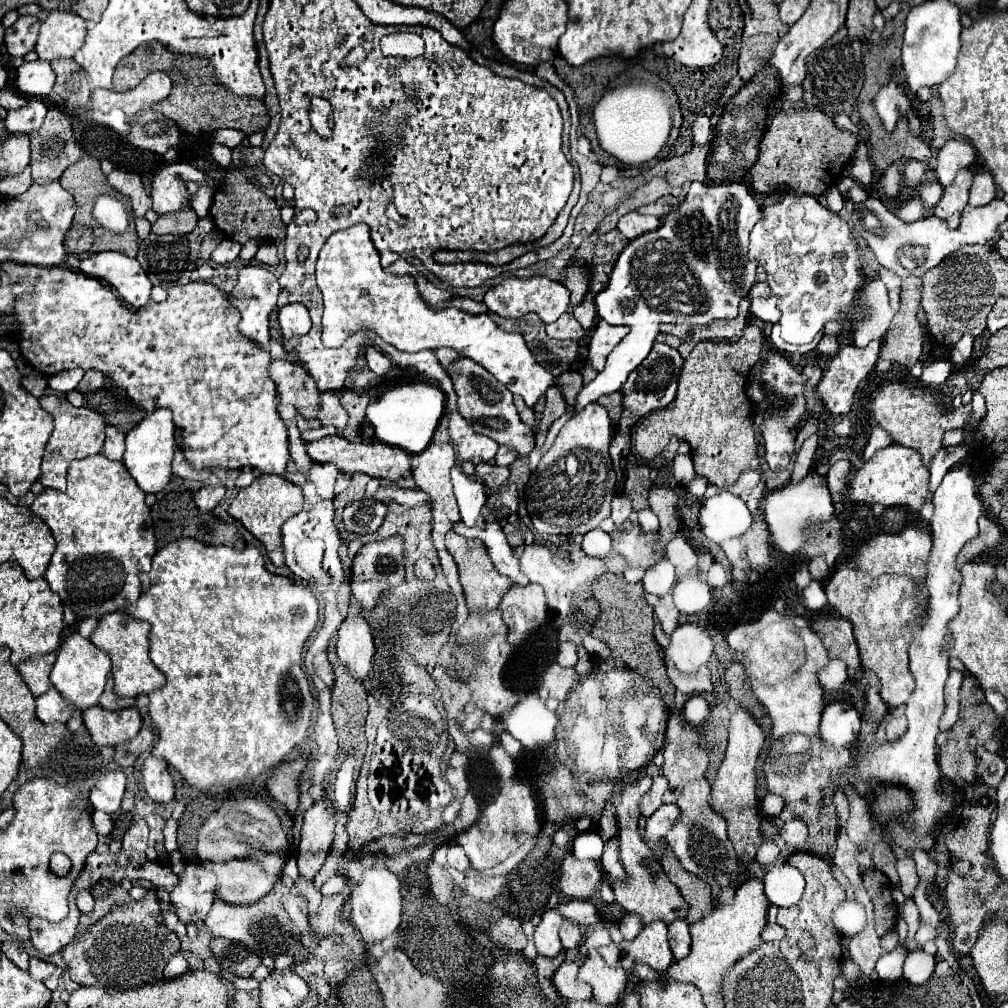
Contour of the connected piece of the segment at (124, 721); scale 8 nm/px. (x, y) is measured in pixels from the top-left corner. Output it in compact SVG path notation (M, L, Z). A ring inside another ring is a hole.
M100 706L86 708L82 712L82 720L92 736L92 740L100 746L116 746L124 740L132 740L140 730L140 714L136 708L124 710L104 710Z

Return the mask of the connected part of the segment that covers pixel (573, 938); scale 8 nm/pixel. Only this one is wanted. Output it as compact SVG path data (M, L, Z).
M566 920L560 928L560 940L562 940L562 946L564 950L572 950L580 944L582 940L582 932L580 932L580 926L572 920Z

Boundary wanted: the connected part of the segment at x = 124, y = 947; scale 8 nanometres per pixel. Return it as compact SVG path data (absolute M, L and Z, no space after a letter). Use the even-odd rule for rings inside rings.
M148 890L144 898L116 906L112 912L88 926L88 930L78 934L72 944L64 946L60 954L76 984L100 986L106 990L130 990L162 980L164 966L178 950L178 936L162 922L156 890Z

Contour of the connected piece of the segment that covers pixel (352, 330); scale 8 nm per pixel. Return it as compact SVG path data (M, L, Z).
M364 224L340 230L326 240L318 256L316 280L318 290L324 296L322 340L328 348L340 348L346 338L364 330L376 332L384 342L402 352L436 350L440 346L448 346L458 354L482 364L512 394L520 394L528 406L534 406L536 400L544 396L546 390L556 382L552 372L536 362L522 334L500 330L488 314L474 316L456 308L432 310L420 298L412 276L386 274Z

